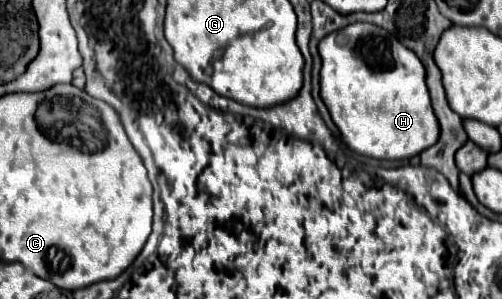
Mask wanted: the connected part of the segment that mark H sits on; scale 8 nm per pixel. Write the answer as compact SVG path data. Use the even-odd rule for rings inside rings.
M356 22L318 44L322 56L320 96L346 146L378 160L418 156L438 142L440 128L428 100L424 64L380 26ZM350 48L356 62L350 62Z

